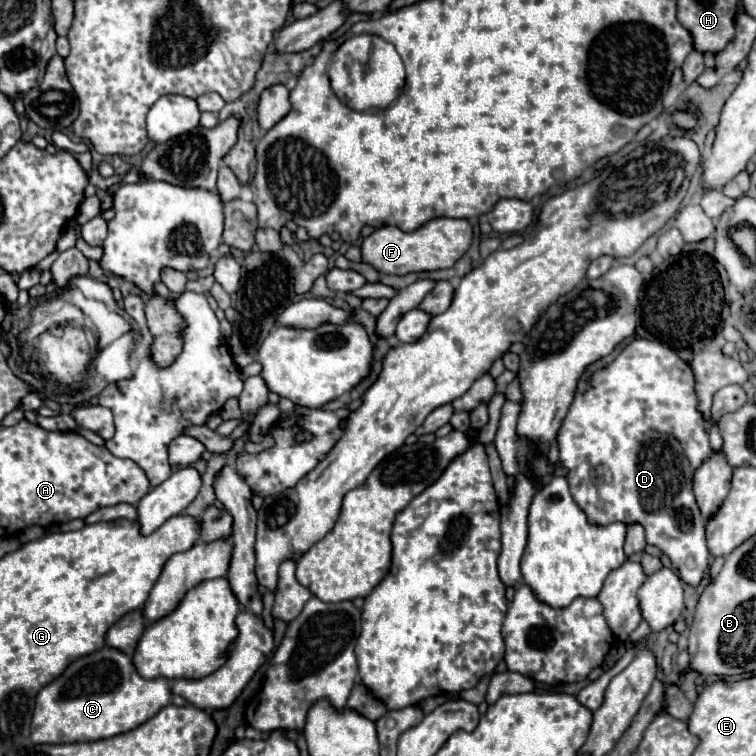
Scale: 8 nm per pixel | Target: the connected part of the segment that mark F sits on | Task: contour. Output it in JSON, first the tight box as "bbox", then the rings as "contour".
{"bbox":[360,218,472,276],"contour":[[[432,218],[414,232],[403,232],[394,226],[378,228],[362,242],[360,250],[362,250],[362,262],[374,266],[380,274],[404,276],[410,272],[442,270],[454,266],[456,260],[462,258],[464,252],[470,248],[470,242],[472,242],[472,226],[468,224],[468,220]]]}

